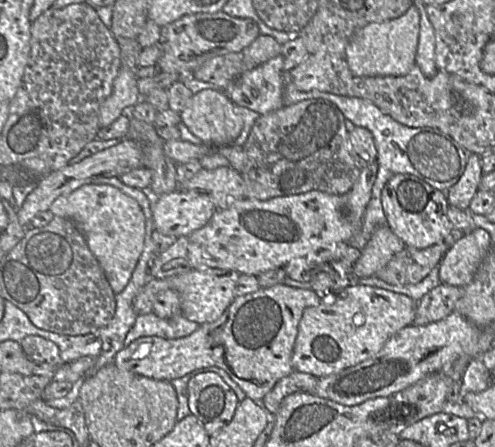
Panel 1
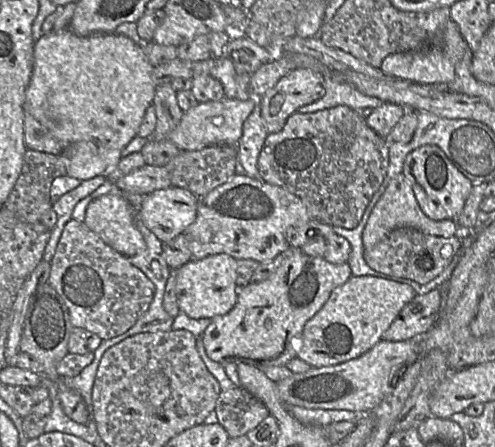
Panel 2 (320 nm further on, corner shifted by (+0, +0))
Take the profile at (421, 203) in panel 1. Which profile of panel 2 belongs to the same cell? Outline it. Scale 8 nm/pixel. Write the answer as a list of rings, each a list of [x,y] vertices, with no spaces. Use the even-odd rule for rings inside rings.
[[[425,145],[411,152],[404,161],[402,173],[413,189],[419,207],[428,218],[435,221],[458,220],[473,185],[439,147]]]

